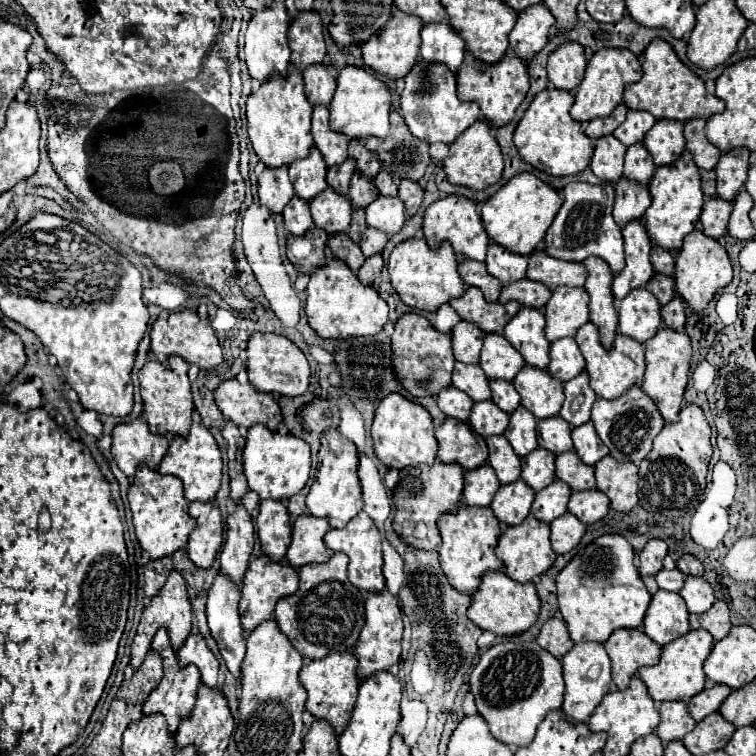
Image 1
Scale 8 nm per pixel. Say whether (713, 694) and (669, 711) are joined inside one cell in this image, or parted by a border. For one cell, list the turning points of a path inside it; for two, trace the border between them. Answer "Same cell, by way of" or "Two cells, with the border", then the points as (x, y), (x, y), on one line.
Two cells, with the border (687, 702), (689, 714), (691, 714), (691, 716), (698, 723)

